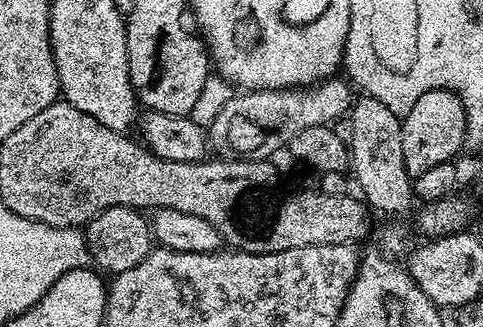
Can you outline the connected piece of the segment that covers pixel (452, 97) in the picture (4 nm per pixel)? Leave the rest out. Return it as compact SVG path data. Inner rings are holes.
M432 89L419 95L411 111L404 114L401 123L403 163L406 164L410 178L423 175L430 167L435 167L444 161L453 161L456 153L465 145L466 131L467 115L457 93L449 89Z

